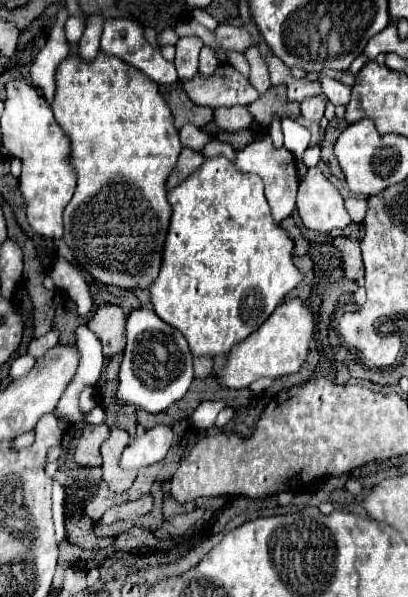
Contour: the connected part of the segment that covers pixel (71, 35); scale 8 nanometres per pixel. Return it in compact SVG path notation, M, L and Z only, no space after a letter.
M70 16L64 24L64 34L66 34L66 40L70 44L76 44L80 40L84 32L84 26L82 26L82 16Z

